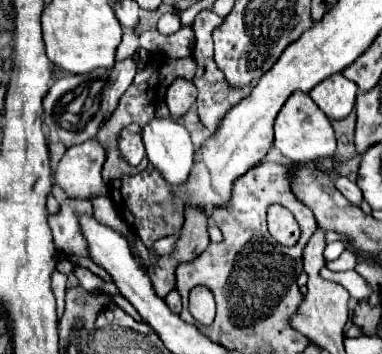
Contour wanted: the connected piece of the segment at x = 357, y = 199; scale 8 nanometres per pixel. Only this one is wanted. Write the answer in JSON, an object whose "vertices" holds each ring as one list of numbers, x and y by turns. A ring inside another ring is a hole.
{"vertices":[[338,176,334,184,336,184,336,188,338,188,352,204,358,204,358,206,360,206,360,202,362,202,362,192,360,192,358,184,350,182,350,180,344,178,344,176]]}

